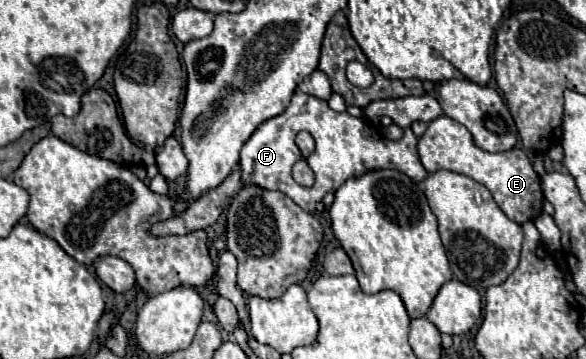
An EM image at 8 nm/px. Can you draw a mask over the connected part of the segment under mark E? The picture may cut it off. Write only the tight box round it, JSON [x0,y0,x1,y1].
[418,116,544,224]

